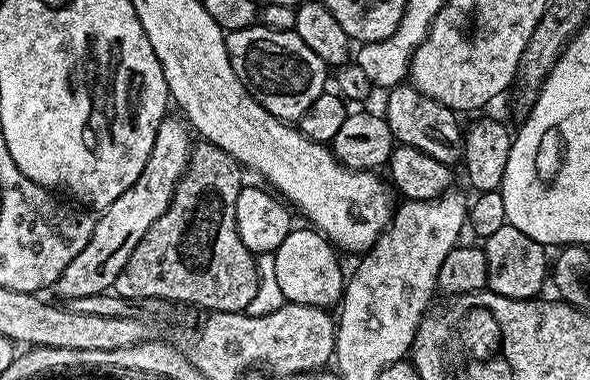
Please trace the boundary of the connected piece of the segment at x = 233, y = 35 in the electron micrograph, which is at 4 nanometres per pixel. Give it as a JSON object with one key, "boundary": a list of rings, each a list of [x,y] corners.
{"boundary":[[[255,26],[226,33],[226,49],[236,70],[236,78],[276,118],[287,122],[297,122],[316,102],[321,92],[327,91],[326,72],[328,65],[316,58],[312,50],[298,37],[297,32],[281,32],[265,26]]]}

